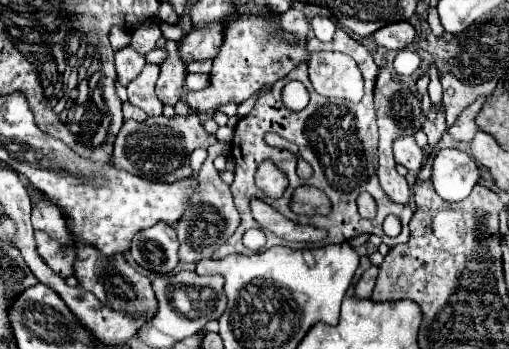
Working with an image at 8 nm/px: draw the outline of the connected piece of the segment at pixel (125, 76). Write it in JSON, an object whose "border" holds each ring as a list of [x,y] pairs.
{"border":[[[124,46],[122,50],[118,50],[118,52],[114,54],[114,58],[116,58],[118,78],[120,78],[120,82],[122,82],[124,86],[130,84],[130,82],[142,72],[142,68],[144,68],[144,64],[146,64],[144,56],[138,54],[132,46]]]}

